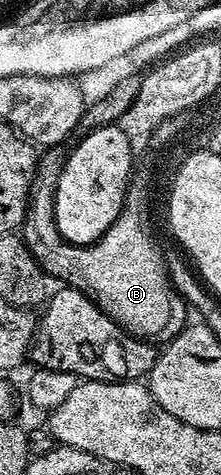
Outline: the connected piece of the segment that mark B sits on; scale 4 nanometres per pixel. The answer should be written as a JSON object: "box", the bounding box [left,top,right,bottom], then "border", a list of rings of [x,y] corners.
{"box":[19,143,187,339],"border":[[[62,143],[48,146],[38,156],[37,170],[33,172],[33,181],[29,185],[29,203],[25,210],[25,219],[19,230],[21,240],[29,248],[29,253],[41,266],[41,270],[54,282],[61,281],[57,283],[71,289],[78,289],[80,293],[90,297],[120,329],[124,329],[132,337],[142,339],[176,337],[182,329],[186,328],[187,304],[184,298],[177,293],[169,277],[166,254],[162,251],[155,251],[153,245],[149,245],[149,237],[145,237],[145,193],[137,193],[135,204],[129,209],[122,209],[120,217],[115,219],[112,227],[92,245],[72,245],[57,230],[57,212],[53,210],[53,202],[57,199],[57,181],[63,175],[70,152],[70,146]]]}

